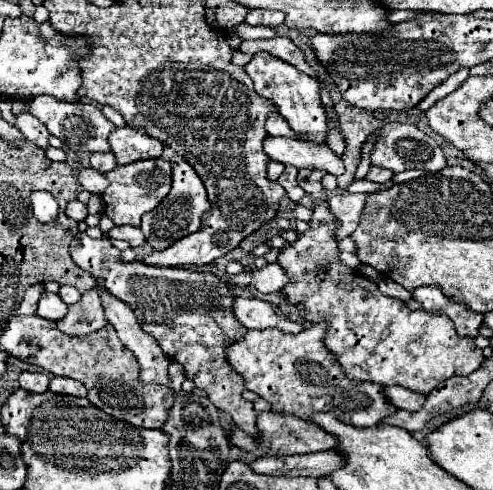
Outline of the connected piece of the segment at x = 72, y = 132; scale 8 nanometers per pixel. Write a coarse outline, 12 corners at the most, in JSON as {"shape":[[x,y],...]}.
{"shape":[[38,96],[30,112],[64,150],[110,152],[98,106]]}

